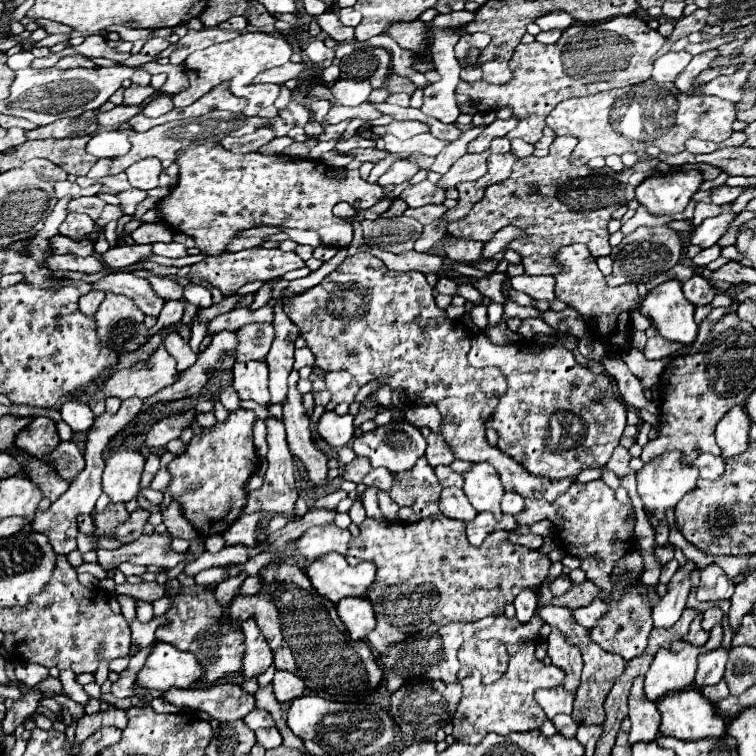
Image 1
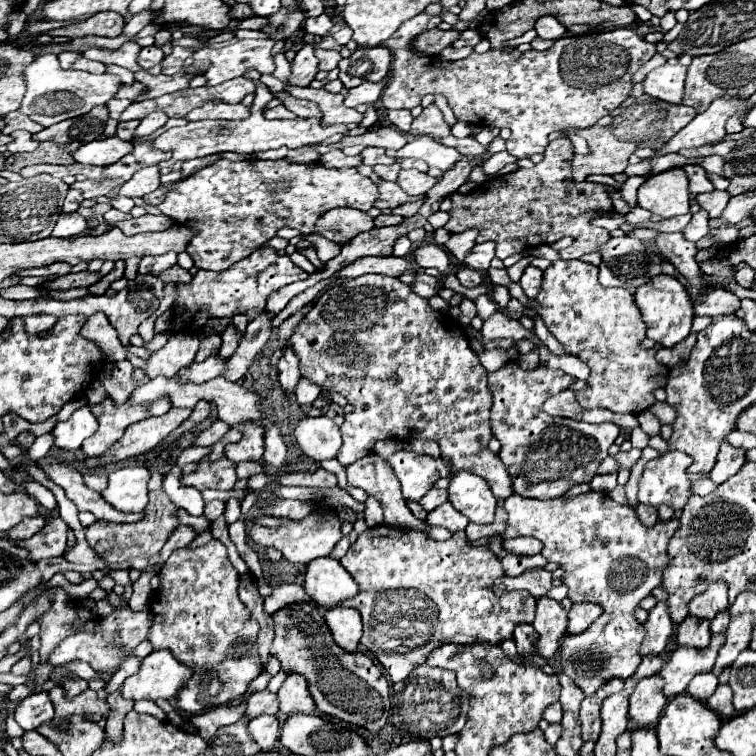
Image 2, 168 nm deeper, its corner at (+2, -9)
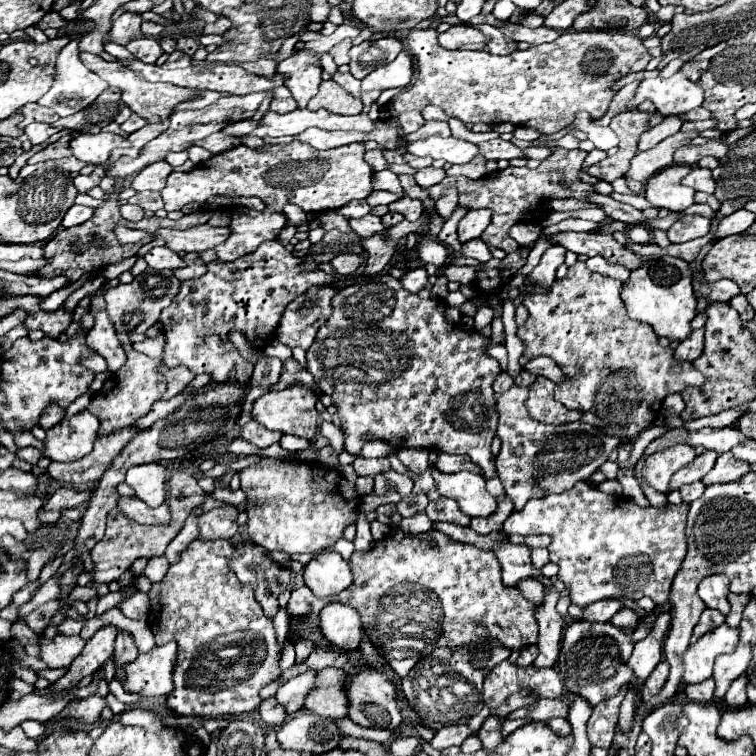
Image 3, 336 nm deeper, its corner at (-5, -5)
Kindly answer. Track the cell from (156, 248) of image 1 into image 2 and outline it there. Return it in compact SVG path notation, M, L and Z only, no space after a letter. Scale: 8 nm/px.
M168 252L164 256L144 256L140 266L138 266L138 274L152 274L152 272L162 272L168 270L176 264L176 254Z

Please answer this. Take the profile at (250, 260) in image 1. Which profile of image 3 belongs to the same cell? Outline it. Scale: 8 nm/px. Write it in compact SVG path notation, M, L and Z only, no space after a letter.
M271 240L263 242L257 252L235 262L211 262L205 276L183 282L179 294L173 298L171 306L161 312L159 320L165 336L165 364L169 368L183 364L193 374L207 372L213 382L229 382L229 378L249 382L253 364L247 362L231 344L229 334L241 332L251 346L263 348L273 340L283 308L297 298L297 294L303 294L303 290L313 284L335 282L335 276L323 270L301 274L299 264L299 258L287 252L287 248L277 240Z

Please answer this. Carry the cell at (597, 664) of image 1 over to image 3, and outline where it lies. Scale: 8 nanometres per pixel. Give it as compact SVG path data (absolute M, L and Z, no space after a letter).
M623 686L623 690L601 702L599 706L593 708L593 714L587 722L587 734L589 734L589 740L593 746L599 746L599 748L609 748L611 742L613 742L613 736L615 736L615 728L617 728L617 716L619 716L619 704L621 700L625 698L625 692L629 688Z

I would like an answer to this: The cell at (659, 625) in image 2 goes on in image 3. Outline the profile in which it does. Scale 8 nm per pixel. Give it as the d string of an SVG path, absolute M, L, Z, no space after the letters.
M669 612L659 614L653 624L653 630L647 634L647 638L635 644L633 654L629 658L629 666L637 680L647 680L649 674L653 672L653 668L661 662L663 640L665 640L665 634L669 632L669 622L671 622Z

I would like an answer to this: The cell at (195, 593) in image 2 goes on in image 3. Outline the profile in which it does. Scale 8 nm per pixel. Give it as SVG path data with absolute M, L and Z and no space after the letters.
M193 540L179 554L179 562L173 564L167 576L153 584L149 592L149 626L153 634L169 634L169 638L177 642L177 666L173 668L175 688L165 702L167 710L177 716L219 718L253 712L261 704L259 690L281 676L281 644L277 642L275 624L271 618L265 618L261 606L257 606L253 588L249 584L241 584L229 568L233 550L235 548L229 540Z

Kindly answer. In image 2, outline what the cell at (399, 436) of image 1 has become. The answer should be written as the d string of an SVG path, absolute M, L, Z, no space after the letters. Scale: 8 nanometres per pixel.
M412 450L394 452L390 458L386 458L386 462L402 482L402 496L412 502L418 502L426 492L430 492L438 478L450 474L448 462L442 458L436 460L424 454L414 454Z

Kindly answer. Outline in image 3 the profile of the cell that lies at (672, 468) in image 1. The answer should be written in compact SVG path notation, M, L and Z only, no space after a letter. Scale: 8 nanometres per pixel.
M677 444L673 448L665 448L661 452L651 454L645 462L643 462L643 478L649 482L651 488L655 488L657 492L667 492L669 480L671 476L687 466L689 462L693 462L695 458L695 448L689 444Z

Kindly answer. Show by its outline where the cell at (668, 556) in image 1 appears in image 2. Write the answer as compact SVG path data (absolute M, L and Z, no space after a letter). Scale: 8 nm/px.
M586 492L570 500L530 500L514 494L514 498L506 498L504 510L508 514L508 526L502 534L504 540L516 536L538 538L544 544L544 558L548 562L558 562L564 570L562 582L568 586L568 598L572 602L594 602L604 608L604 622L598 622L598 628L588 628L580 636L566 636L562 640L560 660L564 662L564 672L582 688L586 696L594 694L610 678L630 678L642 660L638 646L646 636L646 628L636 620L634 610L648 594L652 594L656 586L662 584L662 572L670 562L668 542L680 522L672 518L670 522L658 522L654 528L644 528L630 506L616 504L604 492Z

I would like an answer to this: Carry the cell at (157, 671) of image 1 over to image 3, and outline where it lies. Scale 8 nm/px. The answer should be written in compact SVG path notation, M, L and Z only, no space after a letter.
M177 642L153 646L149 652L139 652L137 660L123 666L123 688L139 696L169 696L173 690Z

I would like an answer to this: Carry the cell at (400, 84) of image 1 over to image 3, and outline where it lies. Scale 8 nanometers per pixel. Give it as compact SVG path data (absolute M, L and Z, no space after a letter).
M429 28L409 30L405 46L415 56L417 74L411 86L393 98L397 112L423 112L425 106L433 104L463 124L511 122L535 128L541 134L555 134L569 126L579 110L587 110L599 120L615 96L611 86L629 72L645 70L651 60L639 36L601 30L565 30L551 44L531 46L509 56L445 50L437 42L437 30Z

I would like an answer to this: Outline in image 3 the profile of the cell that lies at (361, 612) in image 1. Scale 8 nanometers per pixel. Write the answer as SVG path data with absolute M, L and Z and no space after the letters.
M329 604L319 614L319 628L327 642L343 648L357 650L361 642L361 620L357 610L343 604Z

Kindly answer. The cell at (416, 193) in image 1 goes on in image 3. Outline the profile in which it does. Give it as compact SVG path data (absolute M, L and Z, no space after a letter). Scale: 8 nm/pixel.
M405 196L405 198L401 198L401 200L393 202L393 204L389 204L389 210L403 214L409 222L415 222L415 220L423 214L421 202L419 202L419 200L413 200L413 198L409 198L409 196Z

